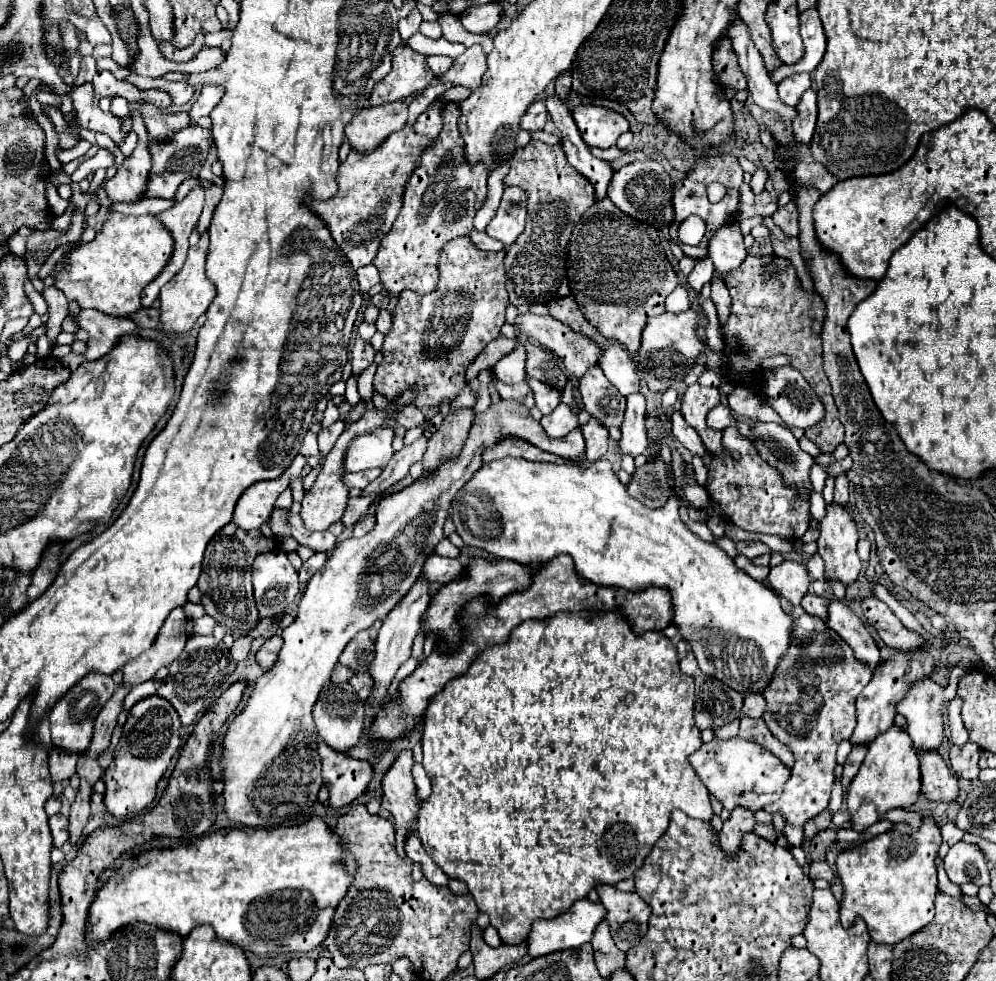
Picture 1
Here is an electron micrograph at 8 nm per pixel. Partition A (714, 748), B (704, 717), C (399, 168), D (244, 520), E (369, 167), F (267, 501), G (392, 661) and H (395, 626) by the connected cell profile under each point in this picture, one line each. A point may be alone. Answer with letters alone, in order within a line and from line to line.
A
B
C E
D F
G H

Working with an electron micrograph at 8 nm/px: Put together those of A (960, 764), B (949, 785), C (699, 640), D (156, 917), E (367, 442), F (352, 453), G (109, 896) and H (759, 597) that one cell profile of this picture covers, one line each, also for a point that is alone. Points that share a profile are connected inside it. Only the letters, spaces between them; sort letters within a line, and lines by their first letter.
A
B
C H
D G
E F

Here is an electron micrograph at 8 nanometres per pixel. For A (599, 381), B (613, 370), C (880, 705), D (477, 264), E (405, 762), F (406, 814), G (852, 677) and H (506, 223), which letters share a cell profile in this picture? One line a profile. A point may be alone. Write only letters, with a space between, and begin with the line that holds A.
A
B
C
D
E F
G
H

